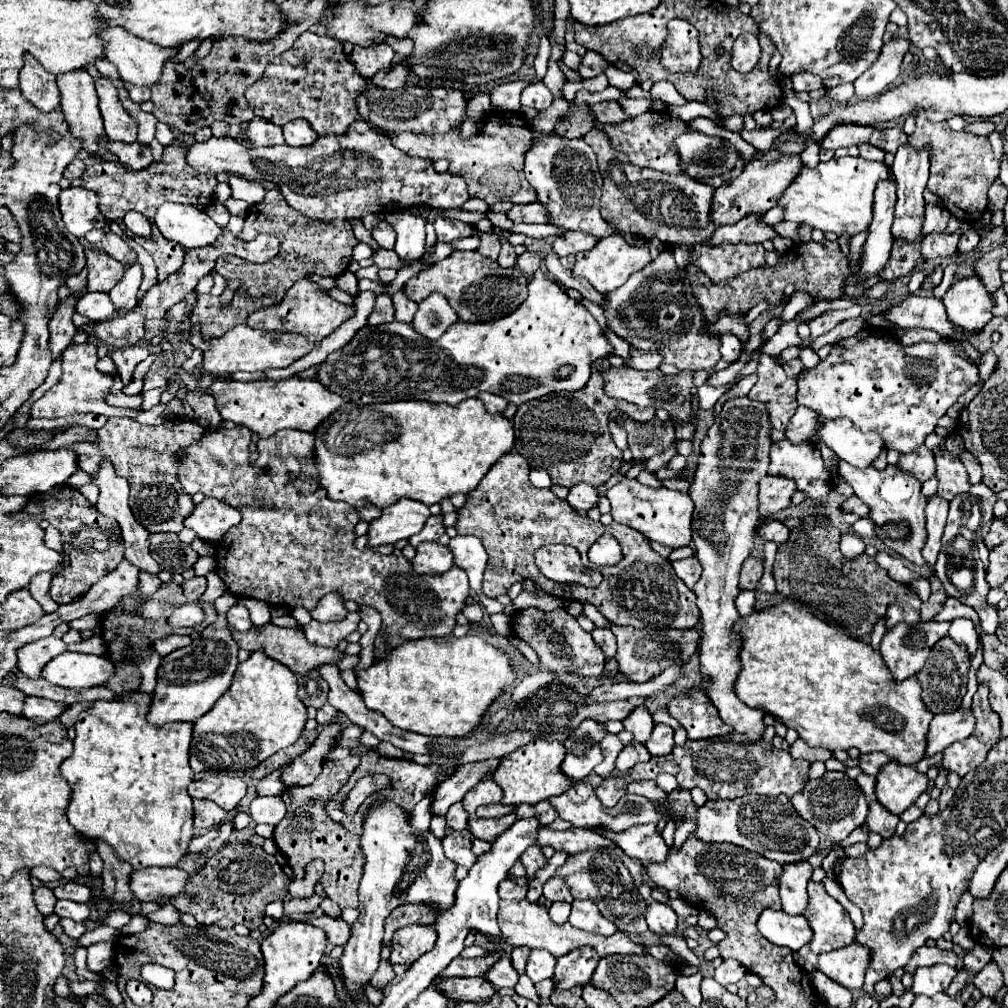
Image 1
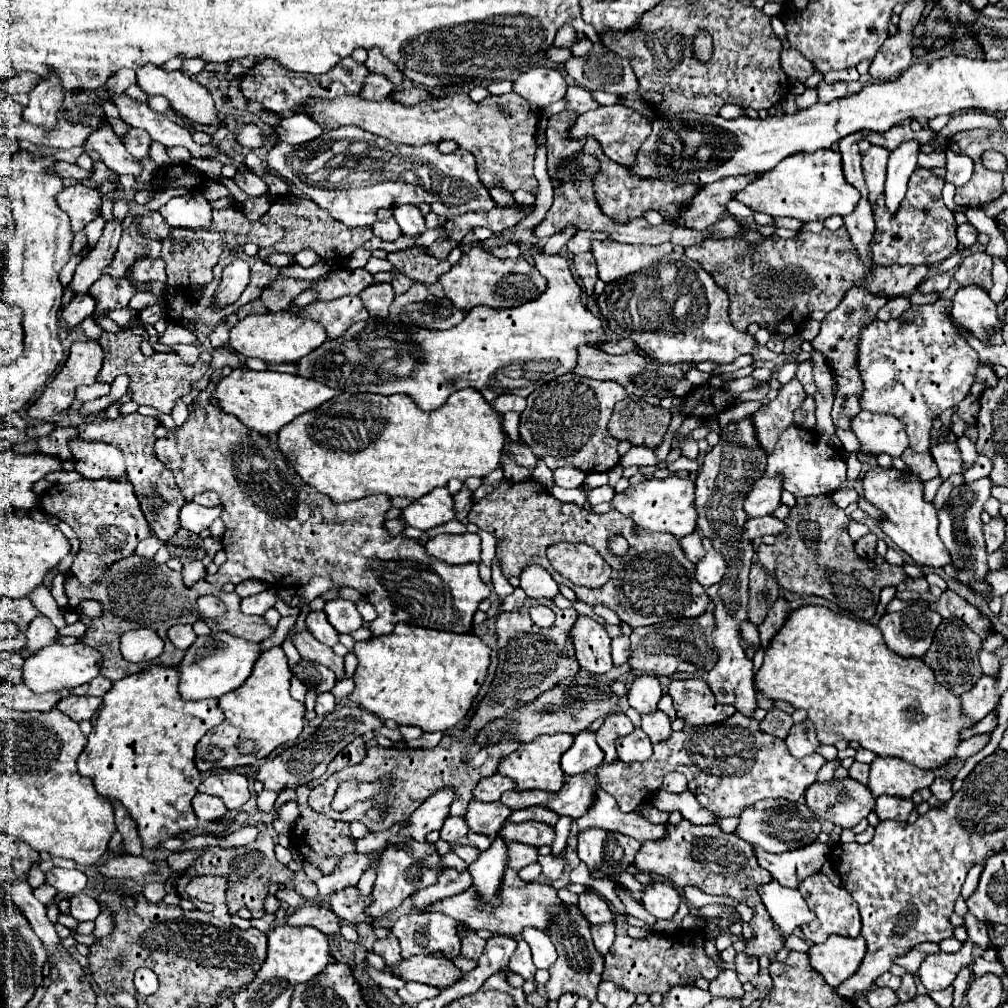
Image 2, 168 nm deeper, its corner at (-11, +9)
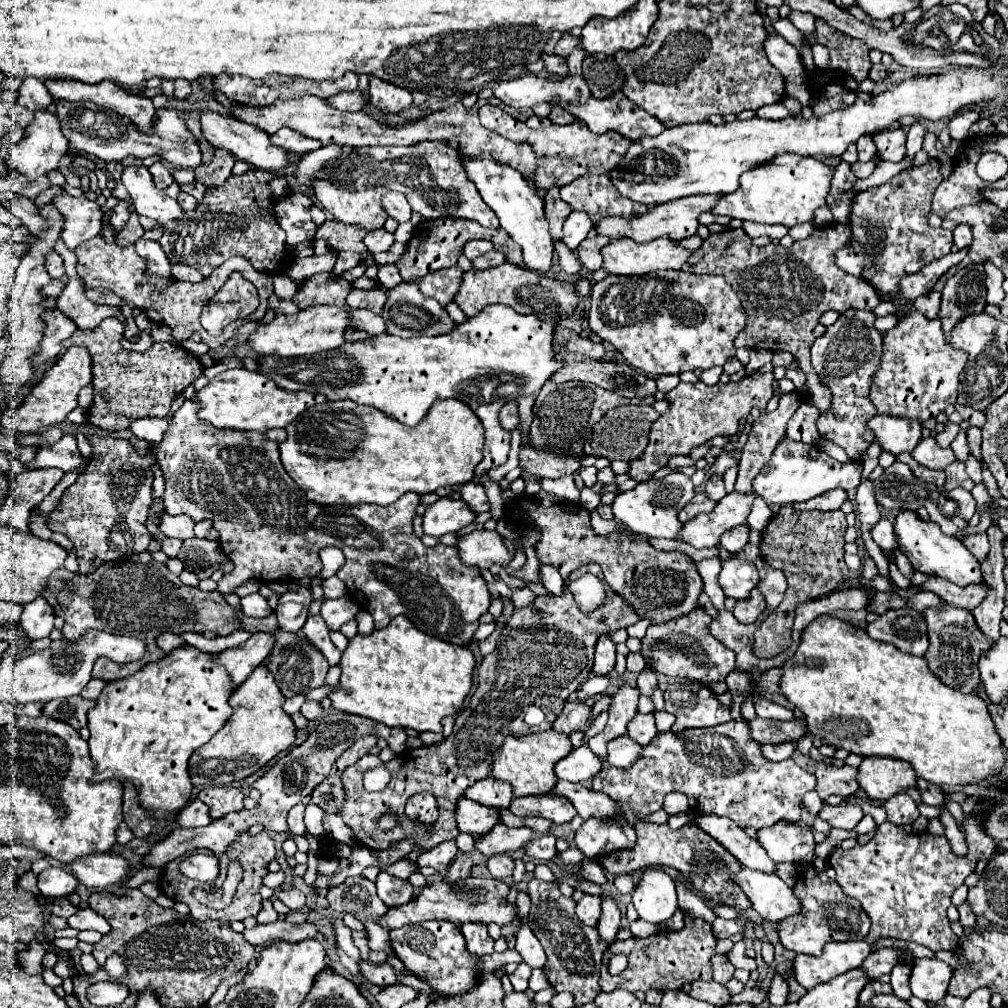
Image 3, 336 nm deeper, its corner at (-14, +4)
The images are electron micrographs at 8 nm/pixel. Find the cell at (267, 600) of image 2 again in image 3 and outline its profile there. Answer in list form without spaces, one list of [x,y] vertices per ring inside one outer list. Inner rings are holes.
[[[251,593],[241,599],[241,611],[249,617],[267,617],[271,613],[271,607],[265,597],[261,597],[259,593]]]

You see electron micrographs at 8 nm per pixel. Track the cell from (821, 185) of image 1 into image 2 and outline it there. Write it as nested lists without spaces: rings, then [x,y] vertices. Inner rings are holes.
[[[816,150],[812,154],[792,154],[770,172],[756,178],[744,190],[736,194],[736,200],[744,202],[756,212],[772,214],[774,218],[790,216],[804,222],[824,222],[838,214],[848,216],[860,202],[860,192],[844,178],[842,154],[834,150]]]

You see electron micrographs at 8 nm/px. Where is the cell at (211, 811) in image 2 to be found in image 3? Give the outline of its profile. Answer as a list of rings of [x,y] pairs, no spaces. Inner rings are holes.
[[[193,799],[179,811],[175,821],[179,823],[179,827],[191,829],[191,827],[205,827],[207,823],[211,823],[211,817],[205,803],[199,799]]]

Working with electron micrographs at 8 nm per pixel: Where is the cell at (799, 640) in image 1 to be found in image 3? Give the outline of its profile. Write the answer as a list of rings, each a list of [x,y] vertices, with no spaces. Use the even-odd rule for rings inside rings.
[[[837,617],[815,619],[801,637],[797,653],[783,665],[781,691],[803,711],[809,733],[823,743],[859,755],[881,755],[903,759],[913,765],[917,777],[935,785],[969,785],[999,775],[1005,763],[1005,749],[987,711],[977,695],[967,695],[939,683],[931,675],[925,657],[901,653],[893,645],[875,641],[865,629],[857,629]]]

